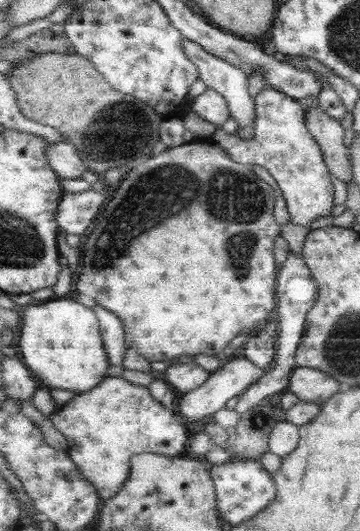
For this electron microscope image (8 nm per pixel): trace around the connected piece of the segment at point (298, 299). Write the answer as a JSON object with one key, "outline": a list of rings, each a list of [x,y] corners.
{"outline":[[[288,252],[286,261],[282,265],[281,274],[278,276],[278,316],[279,335],[277,338],[277,357],[275,366],[267,370],[267,374],[246,388],[242,395],[239,396],[239,402],[235,410],[244,414],[254,411],[255,407],[274,393],[280,393],[288,389],[294,367],[297,365],[297,351],[304,335],[304,328],[308,313],[317,300],[317,284],[311,269],[303,258]]]}

